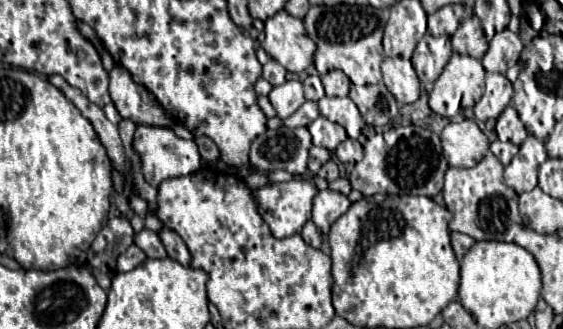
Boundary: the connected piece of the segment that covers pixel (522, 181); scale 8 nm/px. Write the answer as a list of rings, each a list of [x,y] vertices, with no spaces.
[[[529,135],[513,161],[505,167],[505,185],[515,189],[519,195],[535,189],[538,185],[539,166],[547,158],[544,142]]]

